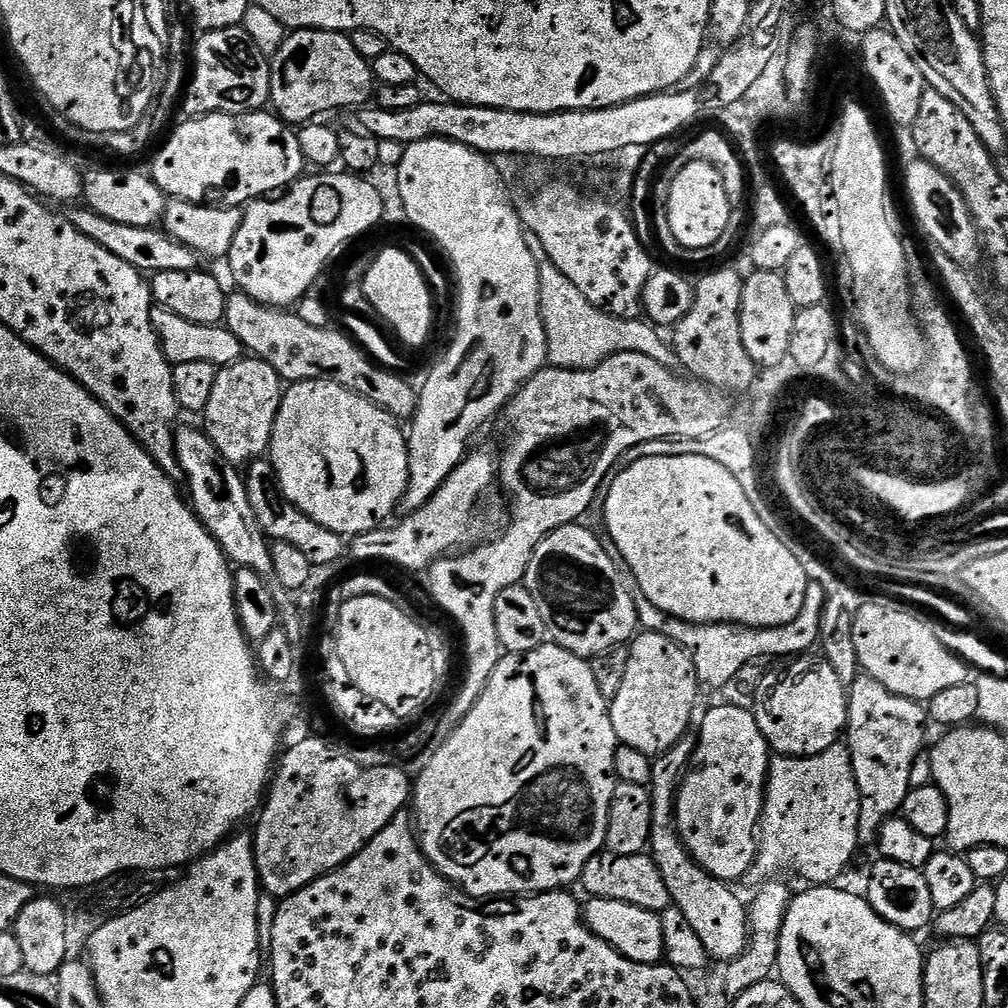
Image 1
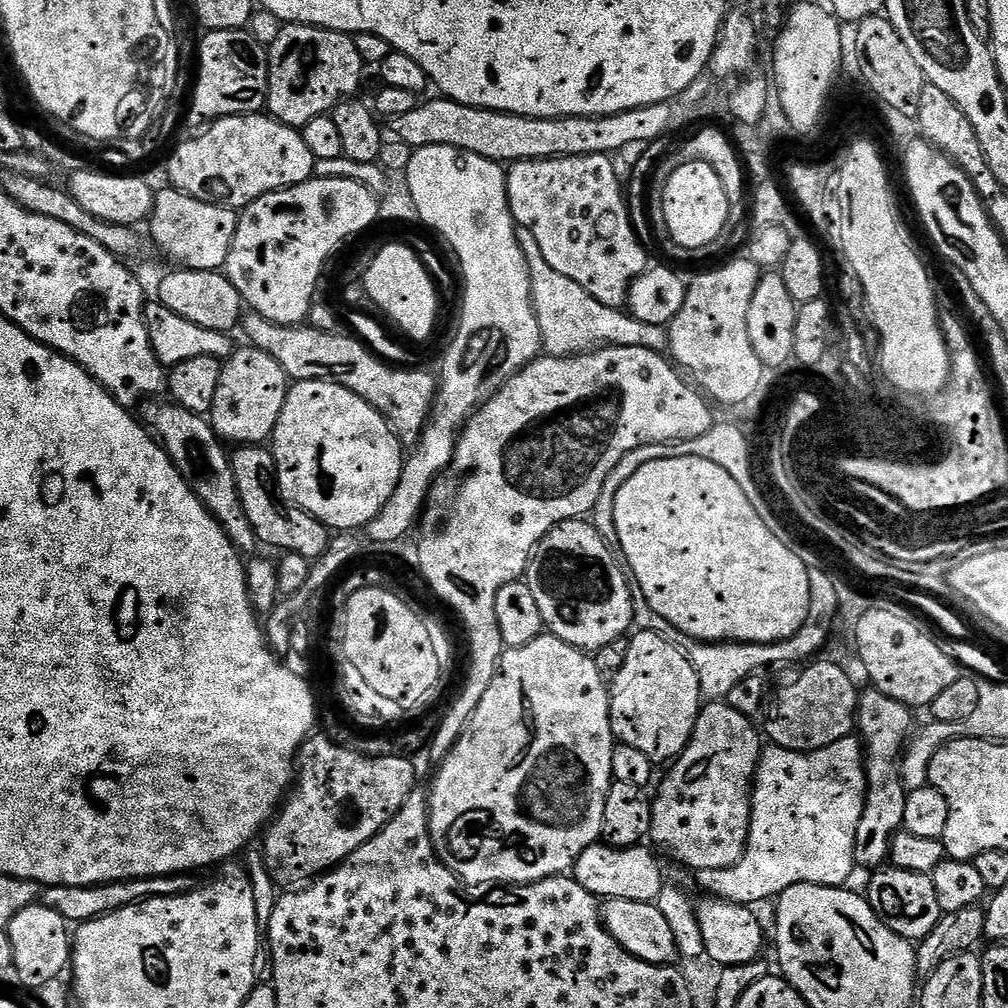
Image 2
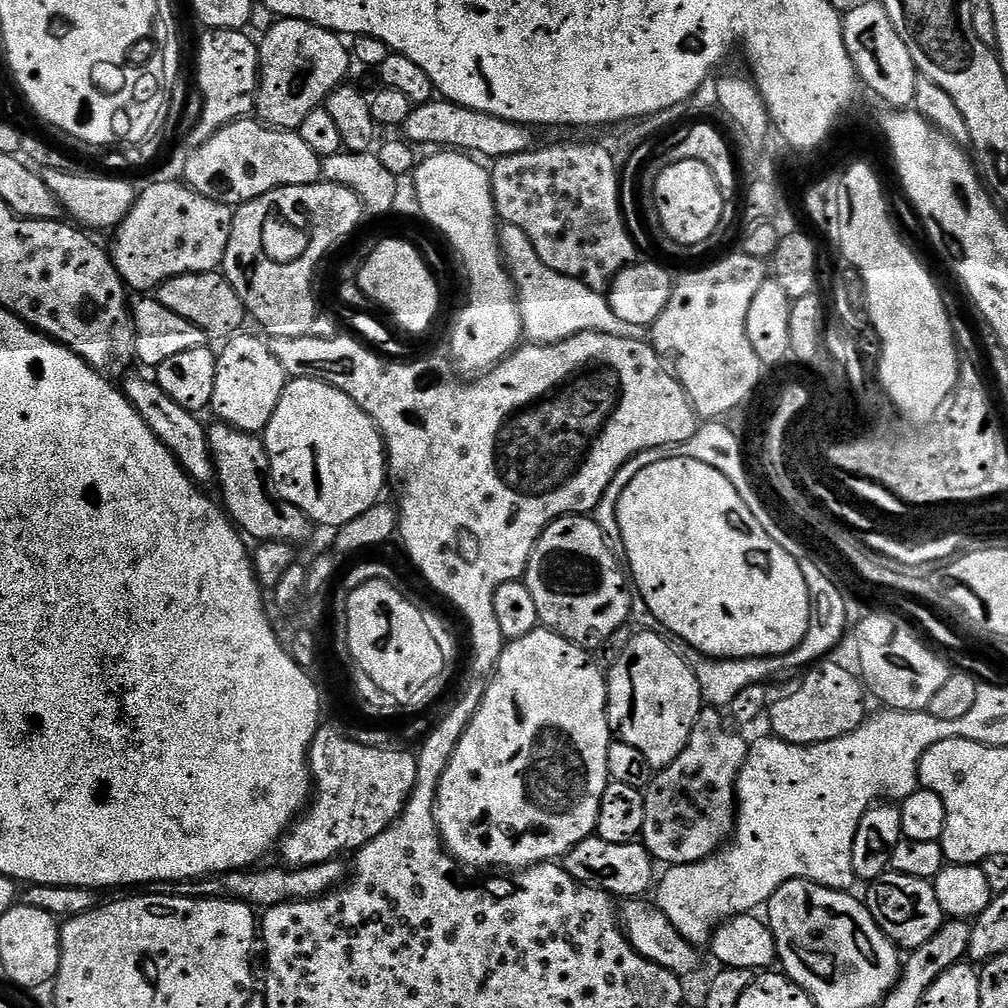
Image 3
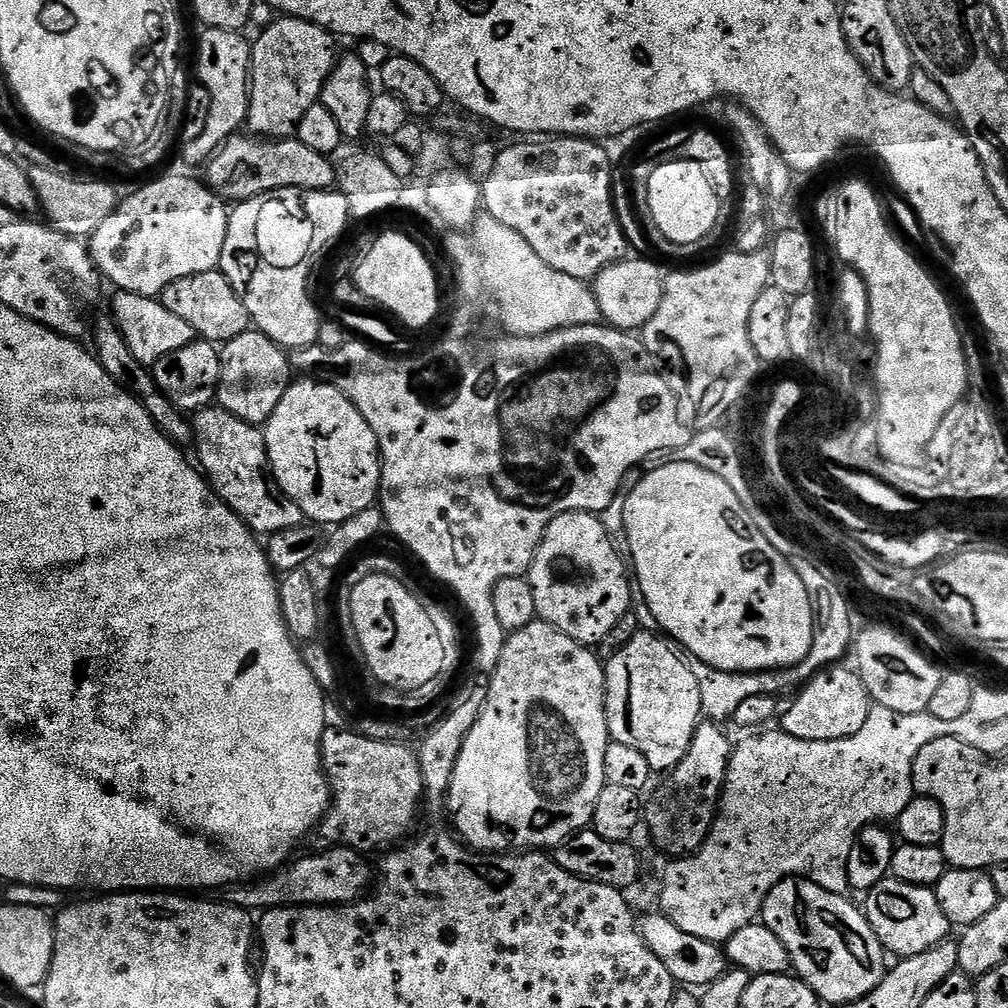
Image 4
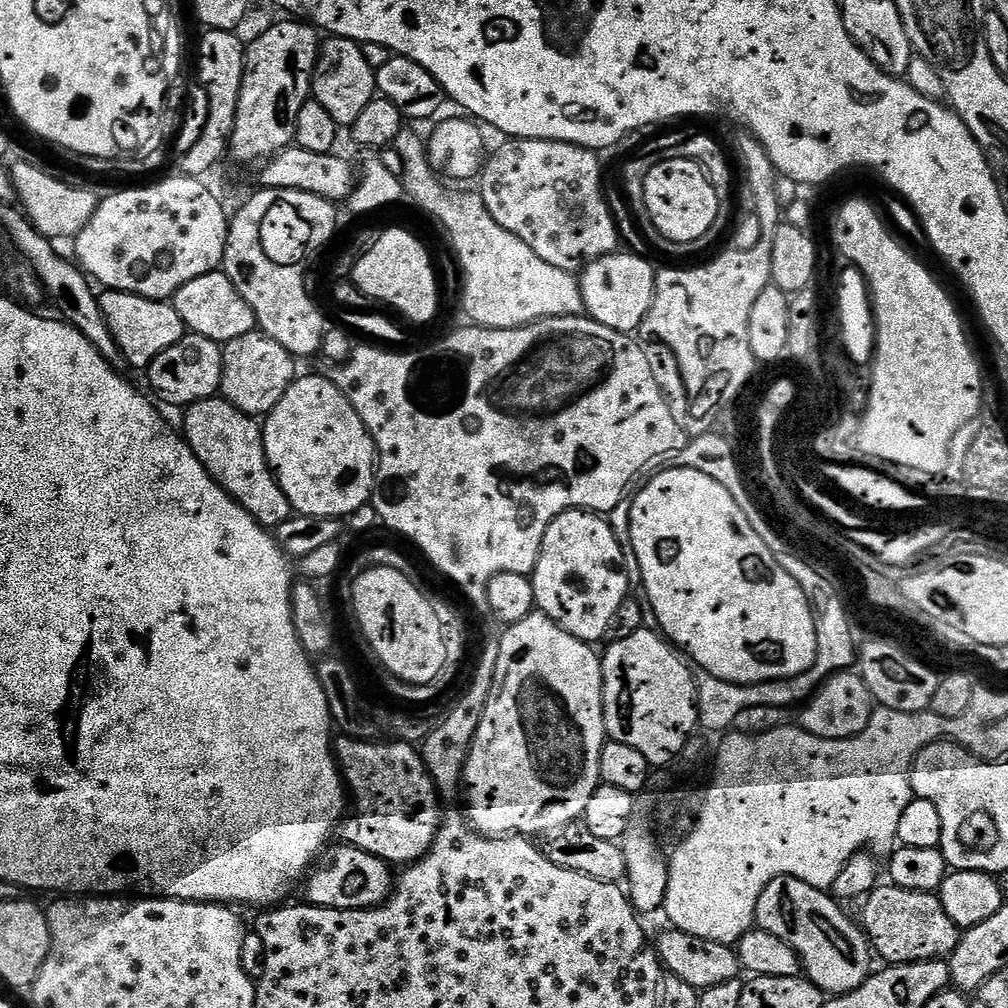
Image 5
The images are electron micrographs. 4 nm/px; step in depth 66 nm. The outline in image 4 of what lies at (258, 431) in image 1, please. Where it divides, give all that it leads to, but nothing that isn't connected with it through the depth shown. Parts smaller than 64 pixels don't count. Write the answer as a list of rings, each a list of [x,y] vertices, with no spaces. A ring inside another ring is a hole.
[[[249,330],[220,348],[220,381],[216,400],[219,407],[230,410],[230,414],[246,422],[261,426],[267,424],[270,414],[274,414],[274,406],[282,402],[282,394],[286,394],[293,380],[294,369],[289,353],[266,334]]]

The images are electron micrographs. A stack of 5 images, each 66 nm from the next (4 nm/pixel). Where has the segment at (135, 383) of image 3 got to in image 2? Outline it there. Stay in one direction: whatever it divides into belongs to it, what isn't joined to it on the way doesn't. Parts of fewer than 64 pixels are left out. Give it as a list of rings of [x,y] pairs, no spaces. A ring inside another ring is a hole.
[[[149,398],[139,405],[138,412],[143,423],[151,429],[164,451],[176,463],[176,469],[182,474],[190,490],[194,490],[206,510],[210,510],[212,517],[224,527],[224,533],[228,535],[234,547],[237,550],[257,547],[256,535],[238,498],[238,486],[234,482],[229,449],[204,416],[194,414],[175,402],[159,404],[160,402],[159,399]]]

